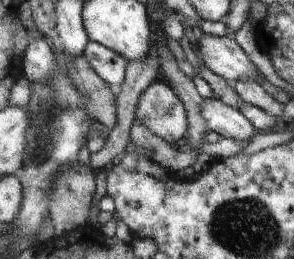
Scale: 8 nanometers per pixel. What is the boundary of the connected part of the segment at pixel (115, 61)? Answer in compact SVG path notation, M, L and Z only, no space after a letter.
M90 41L85 46L83 56L90 62L91 68L94 68L95 72L108 85L114 90L118 90L124 81L124 74L128 61L113 52L111 48L107 48L95 41Z

